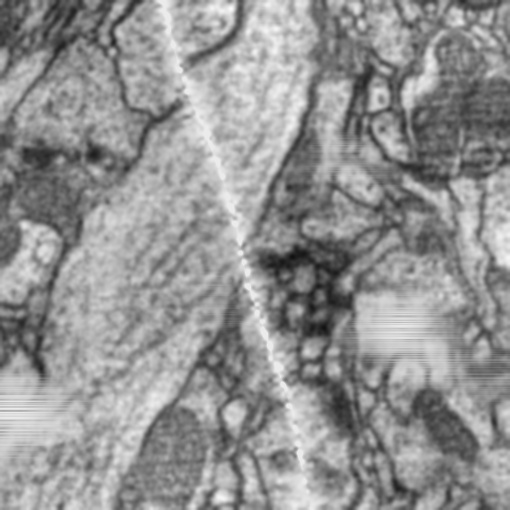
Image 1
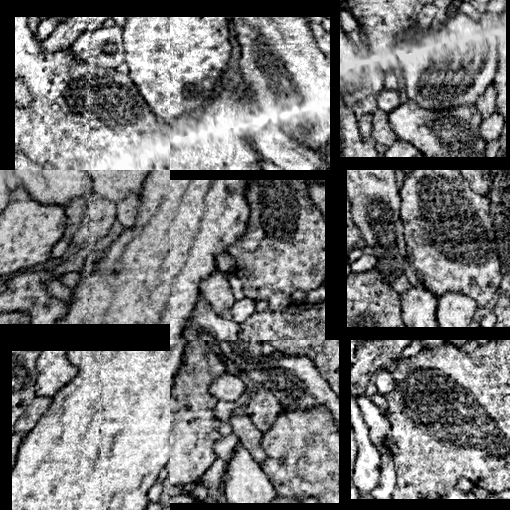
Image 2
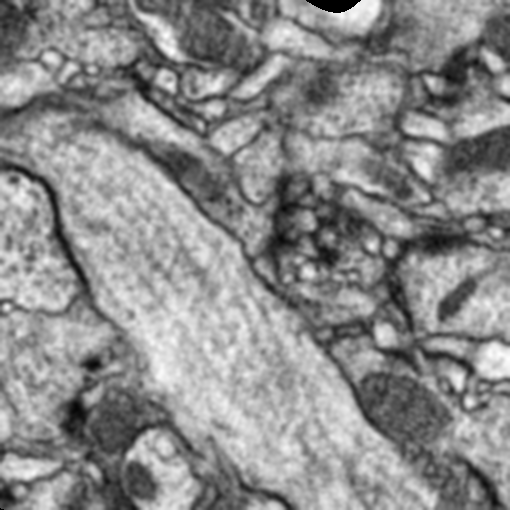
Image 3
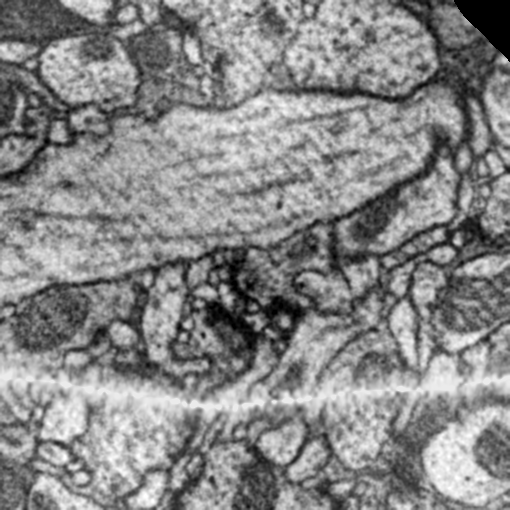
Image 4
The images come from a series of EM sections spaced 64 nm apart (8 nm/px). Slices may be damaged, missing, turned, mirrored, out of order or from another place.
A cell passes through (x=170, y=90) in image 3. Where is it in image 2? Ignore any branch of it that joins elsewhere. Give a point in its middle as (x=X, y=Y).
(x=389, y=101)

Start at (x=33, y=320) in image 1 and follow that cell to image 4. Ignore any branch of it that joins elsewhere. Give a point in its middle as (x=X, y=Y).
(x=91, y=120)

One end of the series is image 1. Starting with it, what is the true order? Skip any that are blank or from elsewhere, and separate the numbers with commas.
1, 3, 4, 2

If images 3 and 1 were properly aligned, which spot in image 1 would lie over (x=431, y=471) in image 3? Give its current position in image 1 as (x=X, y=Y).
(x=126, y=507)

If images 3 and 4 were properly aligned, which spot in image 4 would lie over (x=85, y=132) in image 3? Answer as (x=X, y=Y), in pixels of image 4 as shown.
(x=432, y=156)

